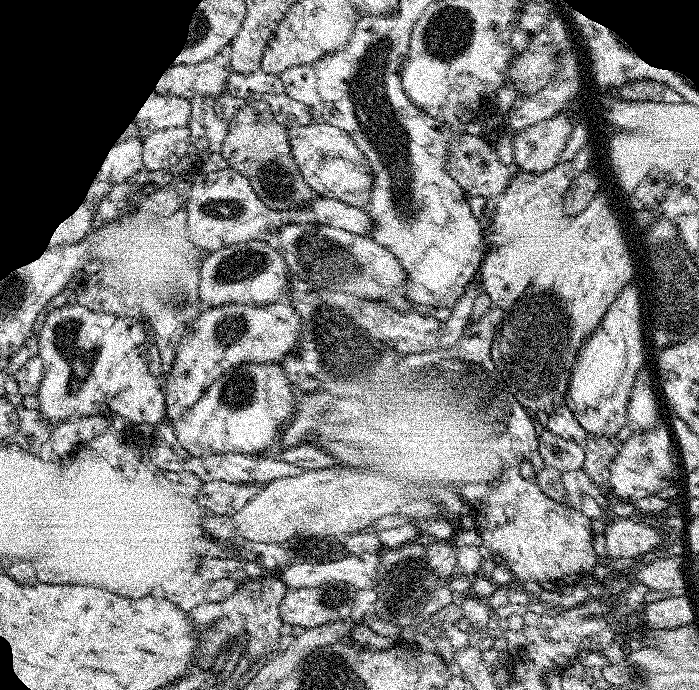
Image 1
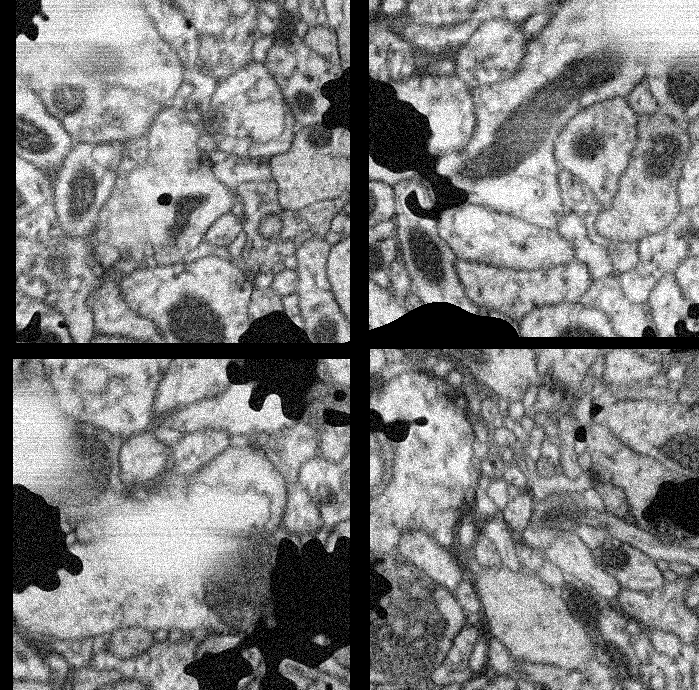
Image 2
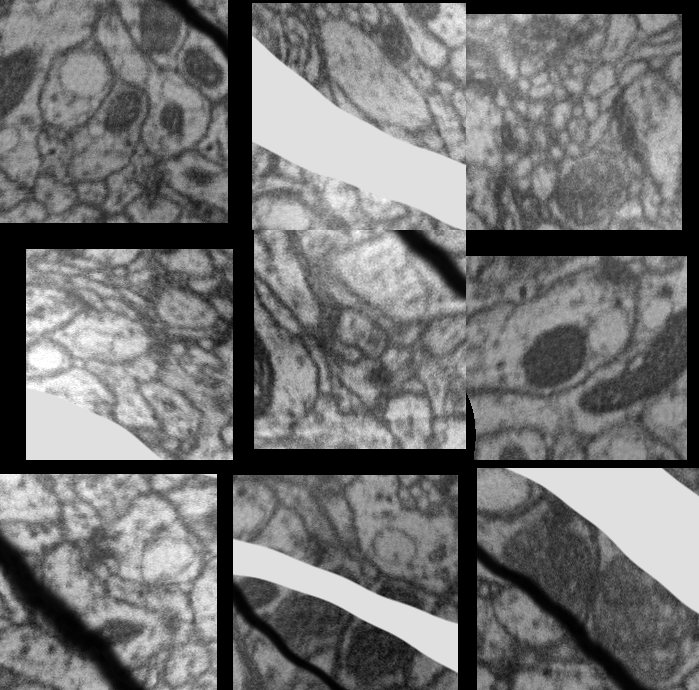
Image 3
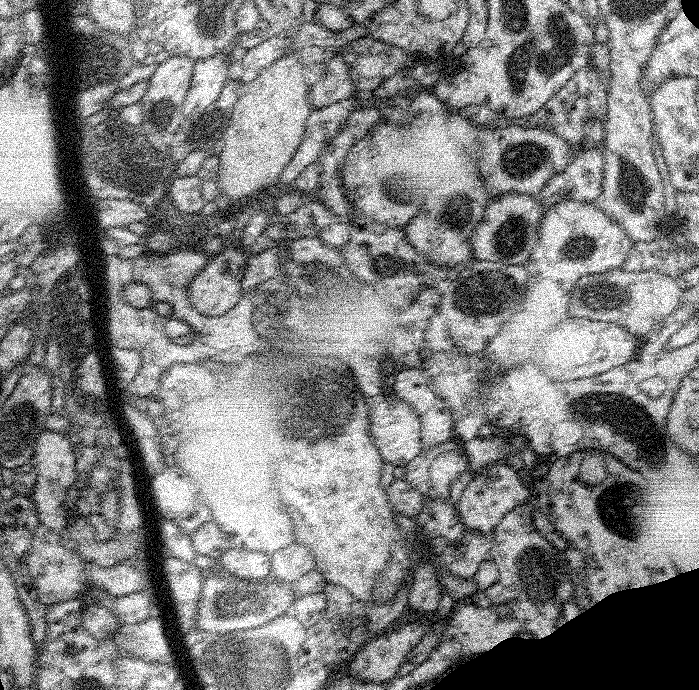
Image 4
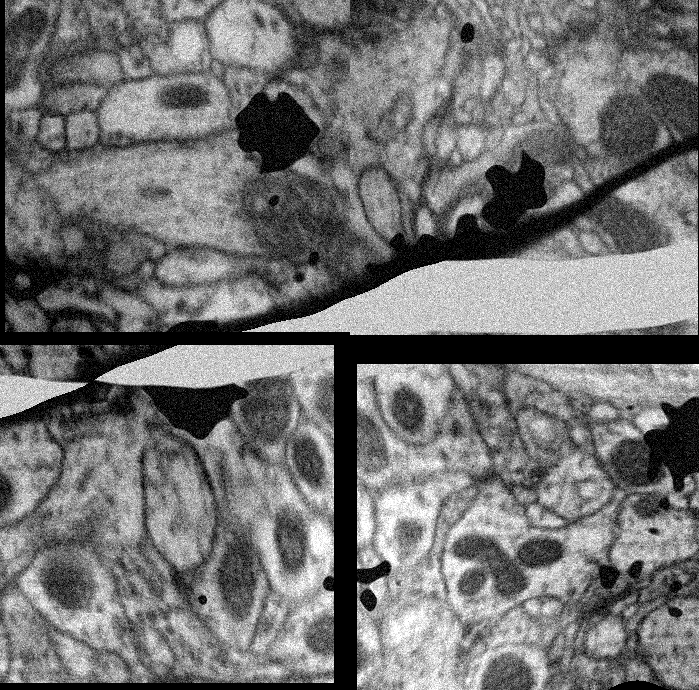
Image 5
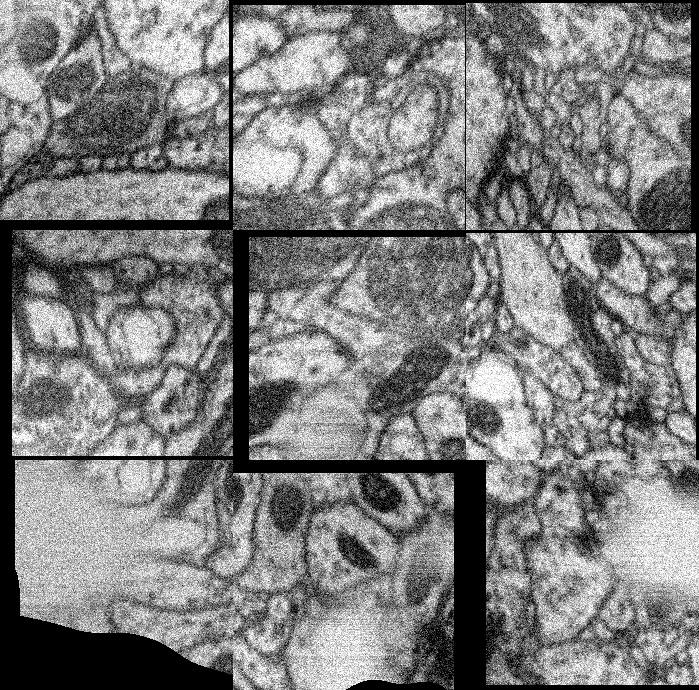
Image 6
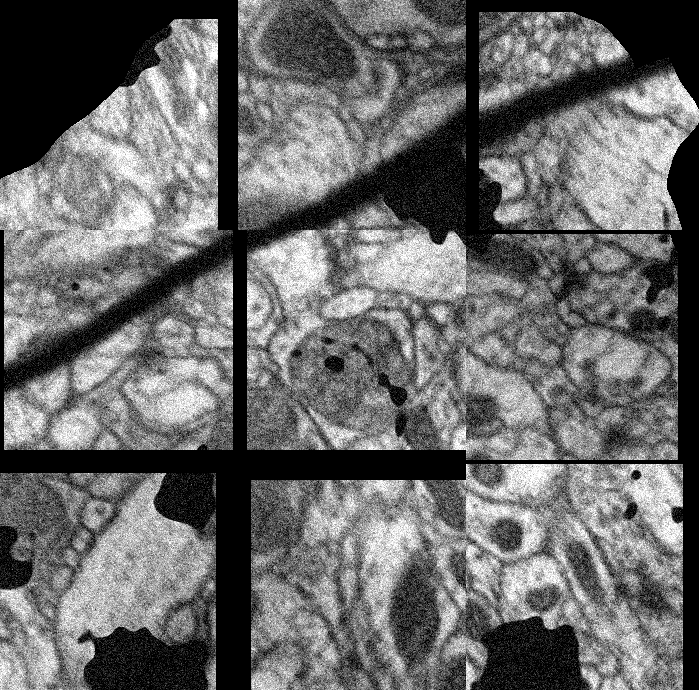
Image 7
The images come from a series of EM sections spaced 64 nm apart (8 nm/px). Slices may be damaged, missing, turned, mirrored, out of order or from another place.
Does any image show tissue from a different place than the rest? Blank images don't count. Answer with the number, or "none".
none

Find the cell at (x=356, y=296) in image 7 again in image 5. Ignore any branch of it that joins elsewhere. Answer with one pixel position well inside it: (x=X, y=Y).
(x=381, y=200)

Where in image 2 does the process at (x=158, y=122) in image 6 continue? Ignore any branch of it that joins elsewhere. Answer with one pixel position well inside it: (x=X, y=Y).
(x=82, y=478)

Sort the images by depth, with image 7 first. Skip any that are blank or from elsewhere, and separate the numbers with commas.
7, 6, 2, 1, 3, 4, 5

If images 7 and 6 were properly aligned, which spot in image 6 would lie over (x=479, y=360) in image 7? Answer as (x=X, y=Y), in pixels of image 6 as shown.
(x=522, y=397)

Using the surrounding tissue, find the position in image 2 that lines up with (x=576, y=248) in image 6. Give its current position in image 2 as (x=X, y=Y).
(x=575, y=565)

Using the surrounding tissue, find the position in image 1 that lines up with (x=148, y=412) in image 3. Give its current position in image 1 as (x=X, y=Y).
(x=565, y=434)

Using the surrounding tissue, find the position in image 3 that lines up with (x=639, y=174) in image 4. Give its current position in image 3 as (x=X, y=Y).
(x=200, y=184)

